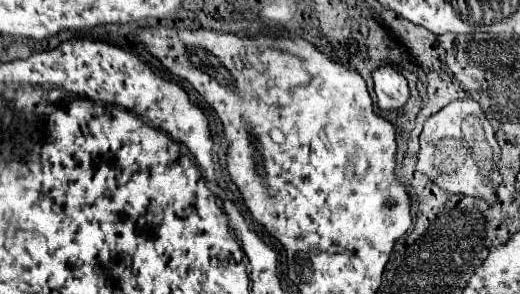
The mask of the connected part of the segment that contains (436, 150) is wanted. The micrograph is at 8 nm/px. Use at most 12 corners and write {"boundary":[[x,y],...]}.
{"boundary":[[474,99],[434,113],[416,169],[492,207],[494,129]]}

